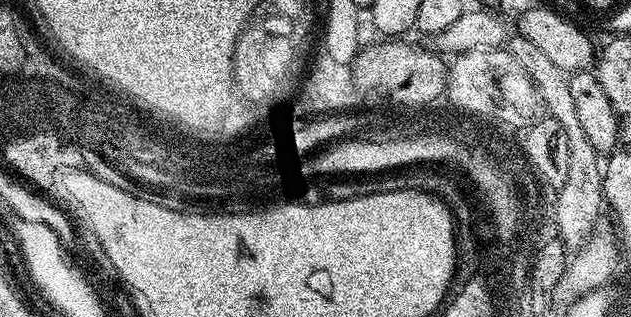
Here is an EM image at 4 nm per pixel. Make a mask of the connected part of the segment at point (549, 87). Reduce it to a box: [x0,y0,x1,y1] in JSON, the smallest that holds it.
[504,35,604,247]

